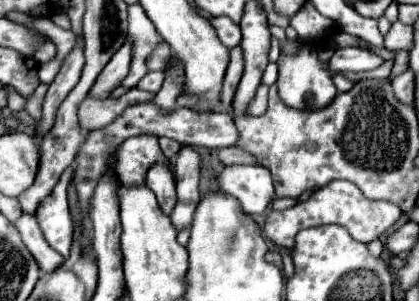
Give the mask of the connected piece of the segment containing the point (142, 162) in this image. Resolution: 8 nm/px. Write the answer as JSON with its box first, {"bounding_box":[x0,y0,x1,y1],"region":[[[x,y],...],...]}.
{"bounding_box":[116,134,168,186],"region":[[[152,134],[132,136],[116,152],[116,172],[122,186],[144,186],[148,166],[154,164],[168,164],[168,158]]]}

